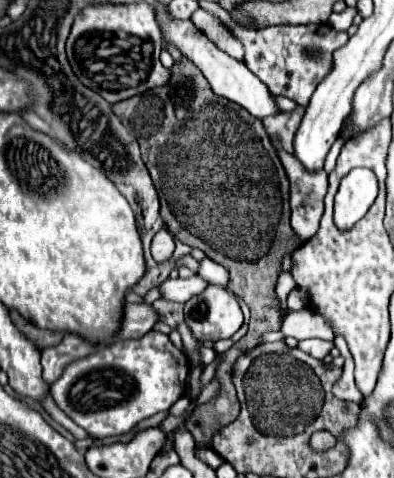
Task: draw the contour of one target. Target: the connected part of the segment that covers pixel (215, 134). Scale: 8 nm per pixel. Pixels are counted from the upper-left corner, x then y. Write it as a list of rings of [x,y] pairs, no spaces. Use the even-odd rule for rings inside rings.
[[[190,60],[174,64],[172,82],[166,88],[154,88],[122,100],[112,110],[140,138],[142,160],[154,180],[160,196],[160,214],[170,232],[180,242],[200,248],[208,258],[222,264],[230,272],[228,290],[240,296],[252,312],[248,334],[218,356],[214,378],[220,382],[220,392],[206,404],[200,404],[186,420],[196,444],[208,446],[216,428],[226,426],[240,412],[230,380],[236,356],[254,348],[262,332],[280,330],[282,324],[274,286],[286,248],[298,246],[298,238],[290,228],[290,180],[262,120],[250,116],[242,106],[216,96]],[[186,122],[188,132],[180,132]],[[200,134],[204,134],[204,148],[196,146]]]

